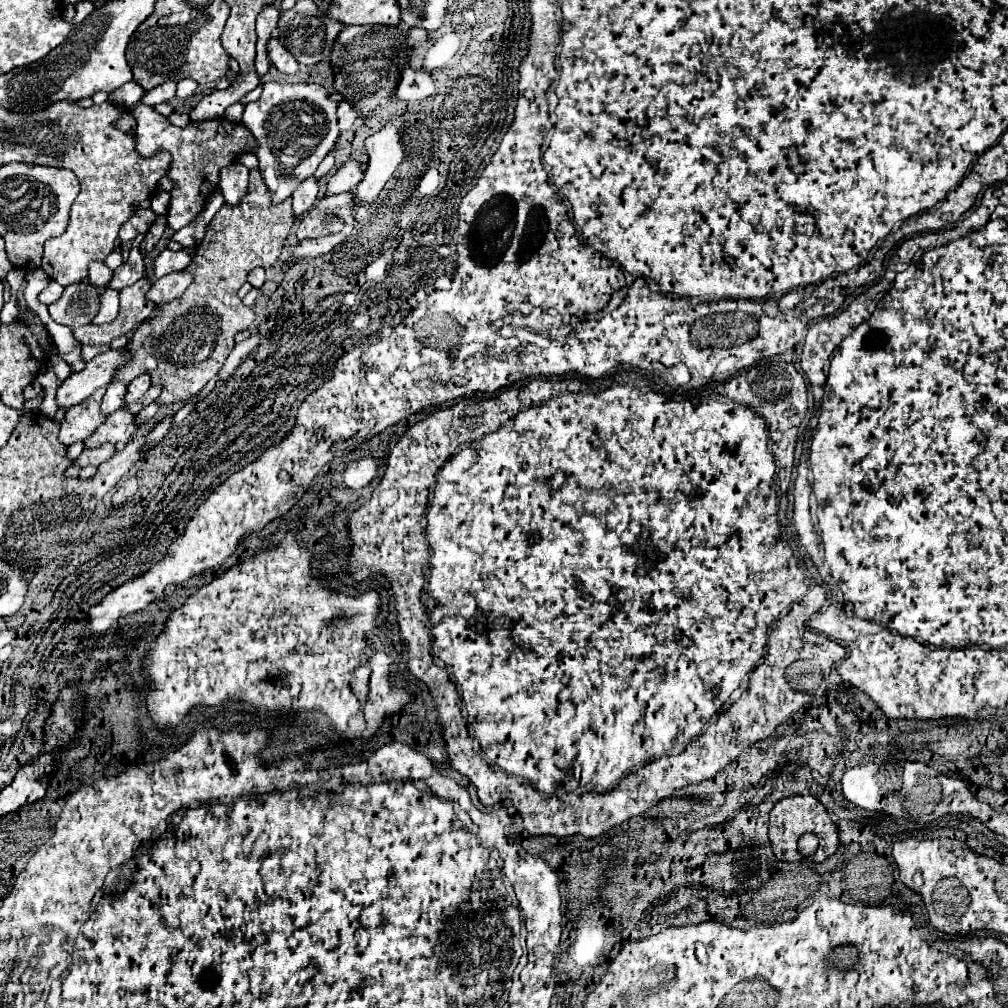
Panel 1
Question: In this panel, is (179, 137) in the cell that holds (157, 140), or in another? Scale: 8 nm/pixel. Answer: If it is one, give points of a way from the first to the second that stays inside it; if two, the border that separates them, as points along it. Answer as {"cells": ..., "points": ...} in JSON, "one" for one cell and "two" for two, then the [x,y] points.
{"cells":"one","points":[[168,138]]}

